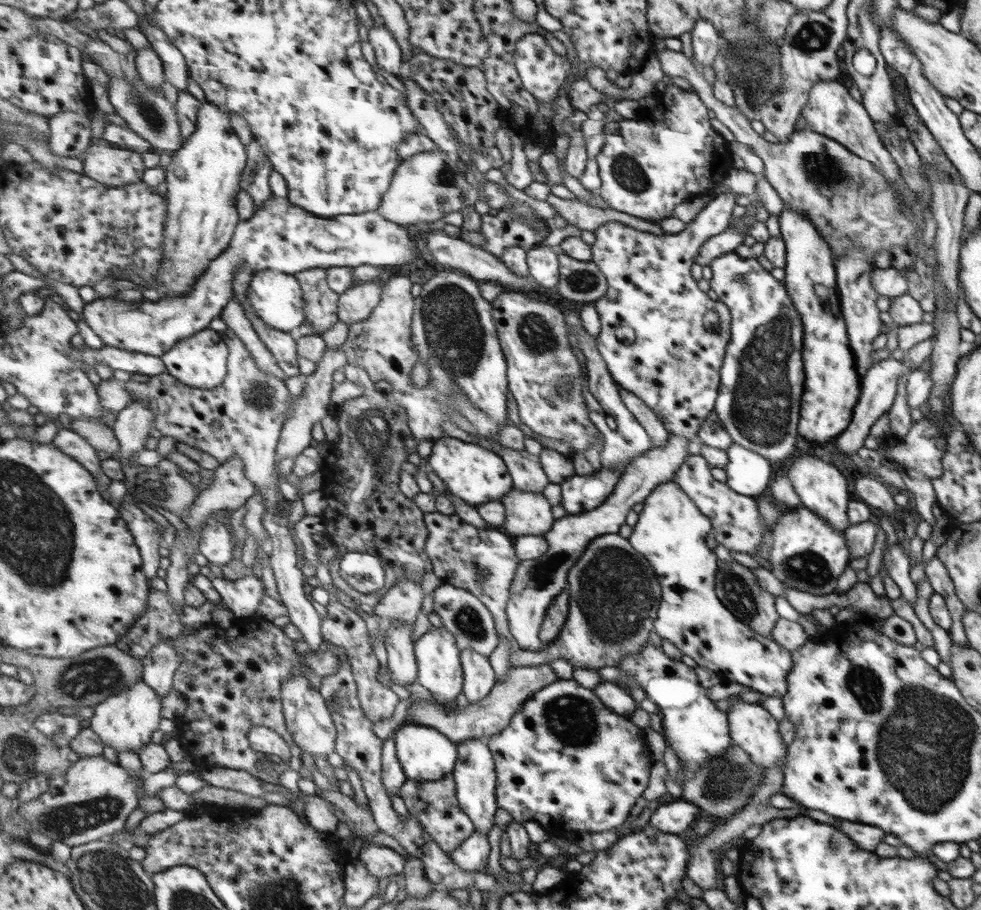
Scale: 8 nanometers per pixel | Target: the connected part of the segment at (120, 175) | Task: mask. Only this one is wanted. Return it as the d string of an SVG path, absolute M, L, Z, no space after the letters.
M93 140L84 169L103 184L127 186L141 182L147 168L140 152Z

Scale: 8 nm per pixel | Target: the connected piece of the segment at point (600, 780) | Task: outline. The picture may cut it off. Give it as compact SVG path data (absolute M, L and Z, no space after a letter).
M559 679L557 682L542 688L524 703L524 707L513 716L511 725L502 730L499 734L491 736L488 740L491 750L494 751L494 759L496 769L498 770L498 803L513 816L513 820L517 822L529 822L529 820L540 823L545 829L555 823L570 826L572 830L580 832L605 832L619 828L621 824L625 824L625 820L631 816L633 806L637 804L639 796L647 786L647 776L649 776L649 768L653 765L649 749L643 744L643 736L639 732L639 726L635 726L628 716L613 712L602 700L595 694L594 690L583 686L574 679Z

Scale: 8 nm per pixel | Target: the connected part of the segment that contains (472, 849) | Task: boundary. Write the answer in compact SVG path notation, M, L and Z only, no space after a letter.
M476 830L467 840L459 845L450 856L455 864L469 872L480 872L489 864L489 838L480 830Z

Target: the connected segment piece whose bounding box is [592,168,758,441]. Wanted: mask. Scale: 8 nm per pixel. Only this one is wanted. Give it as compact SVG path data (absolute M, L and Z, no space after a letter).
M730 168L721 178L724 191L708 201L698 215L675 234L653 235L617 221L607 221L594 232L596 242L592 245L592 261L600 266L608 280L607 294L595 302L601 322L600 353L619 386L639 396L639 400L658 416L668 433L687 441L697 439L699 426L713 410L719 369L730 341L728 308L721 301L709 300L697 290L695 280L689 276L689 266L709 238L729 227L736 194L751 196L757 179L752 172Z

